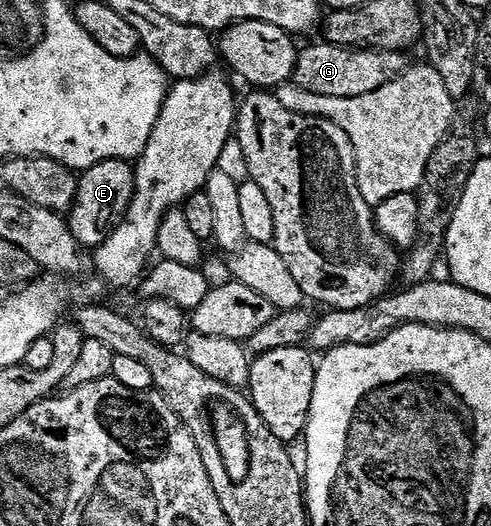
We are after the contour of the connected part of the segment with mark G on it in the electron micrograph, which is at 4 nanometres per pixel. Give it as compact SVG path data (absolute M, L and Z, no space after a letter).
M319 42L311 48L303 47L299 51L292 80L298 87L312 94L324 94L330 98L356 98L372 94L372 90L380 90L380 86L395 80L401 72L406 71L406 58L406 52L377 52L374 48L345 48Z

